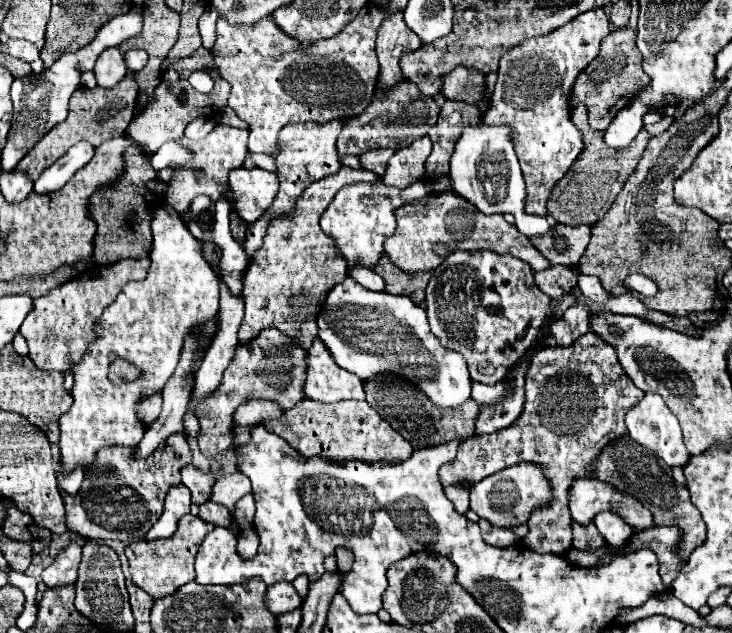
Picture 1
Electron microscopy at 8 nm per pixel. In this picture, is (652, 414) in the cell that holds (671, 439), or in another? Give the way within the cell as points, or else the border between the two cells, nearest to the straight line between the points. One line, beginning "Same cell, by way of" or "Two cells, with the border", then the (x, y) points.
Same cell, by way of (664, 428)

